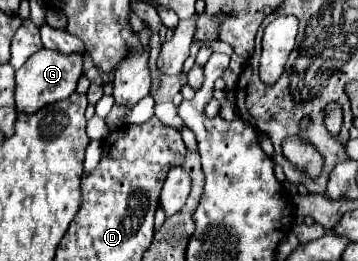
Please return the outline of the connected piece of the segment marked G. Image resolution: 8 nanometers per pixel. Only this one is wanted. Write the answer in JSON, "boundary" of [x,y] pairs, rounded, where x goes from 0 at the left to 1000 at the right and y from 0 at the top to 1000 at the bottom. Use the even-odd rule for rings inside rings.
{"boundary":[[[137,184],[103,192],[103,207],[92,207],[92,222],[81,222],[70,253],[47,268],[47,414],[53,429],[103,429],[109,414],[131,398],[193,375],[215,337],[215,307],[226,276],[232,276],[232,207],[215,207],[215,199],[176,207],[165,192],[137,192]]]}

